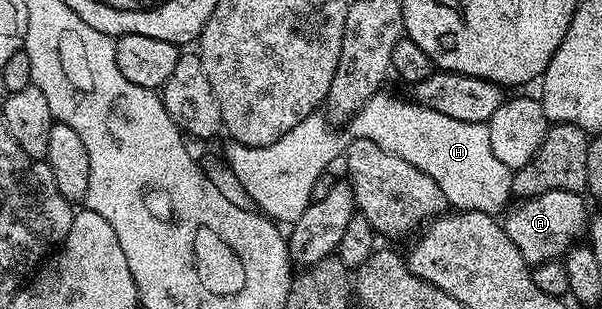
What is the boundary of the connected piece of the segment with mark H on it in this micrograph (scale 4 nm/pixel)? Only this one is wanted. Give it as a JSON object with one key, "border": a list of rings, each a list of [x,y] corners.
{"border":[[[385,94],[374,95],[356,116],[355,123],[361,126],[360,138],[375,141],[379,149],[395,153],[395,157],[403,157],[403,161],[415,165],[415,169],[423,169],[423,173],[427,173],[427,177],[431,177],[435,185],[443,189],[446,204],[450,208],[457,207],[453,209],[458,212],[478,211],[496,216],[510,202],[508,199],[511,199],[513,190],[513,172],[491,151],[491,137],[486,124],[455,121],[455,117],[443,117],[443,113],[423,107],[416,101],[404,103],[401,99],[392,99]]]}

